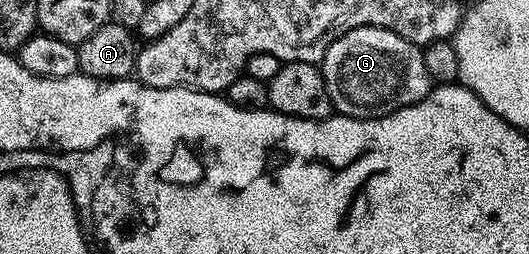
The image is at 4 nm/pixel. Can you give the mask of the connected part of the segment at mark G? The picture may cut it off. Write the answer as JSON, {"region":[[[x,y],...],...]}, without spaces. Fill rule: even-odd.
{"region":[[[373,25],[358,27],[330,43],[322,62],[322,72],[332,108],[341,117],[385,117],[402,107],[418,103],[430,88],[421,46],[402,39],[402,35],[394,31]]]}

